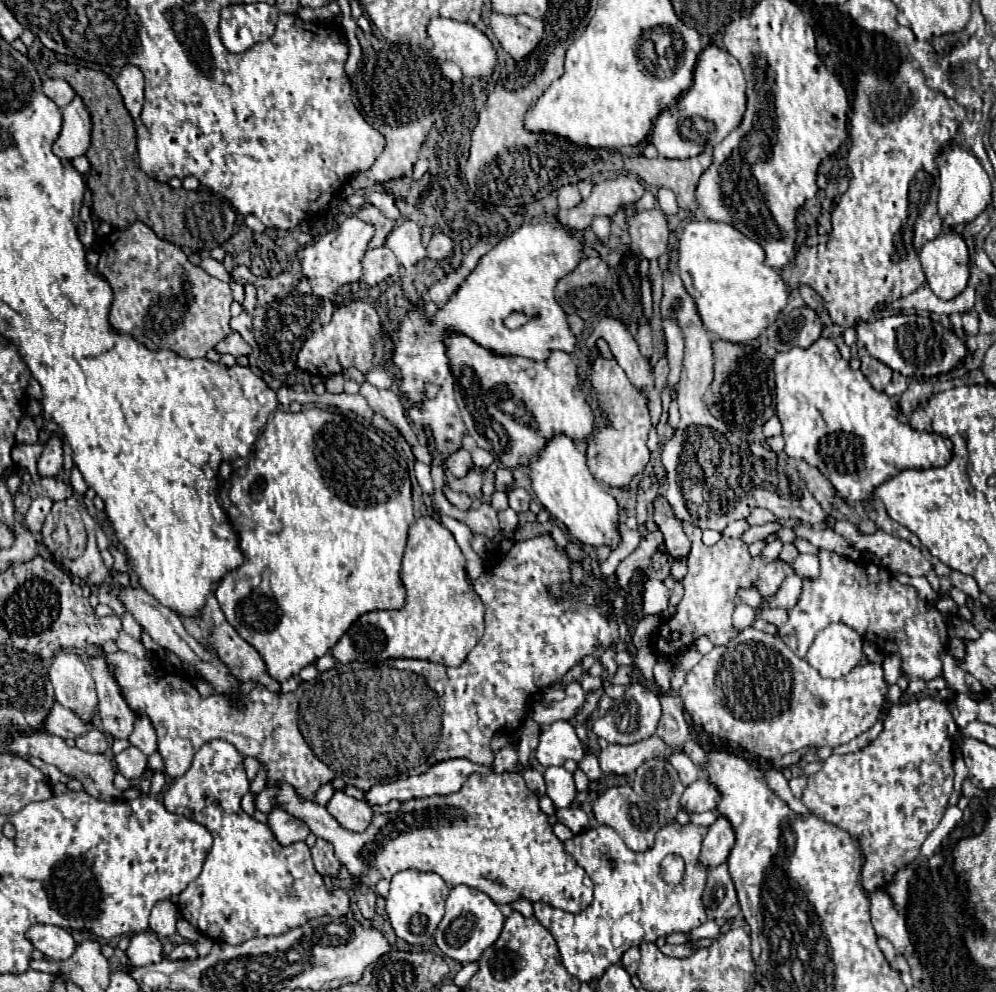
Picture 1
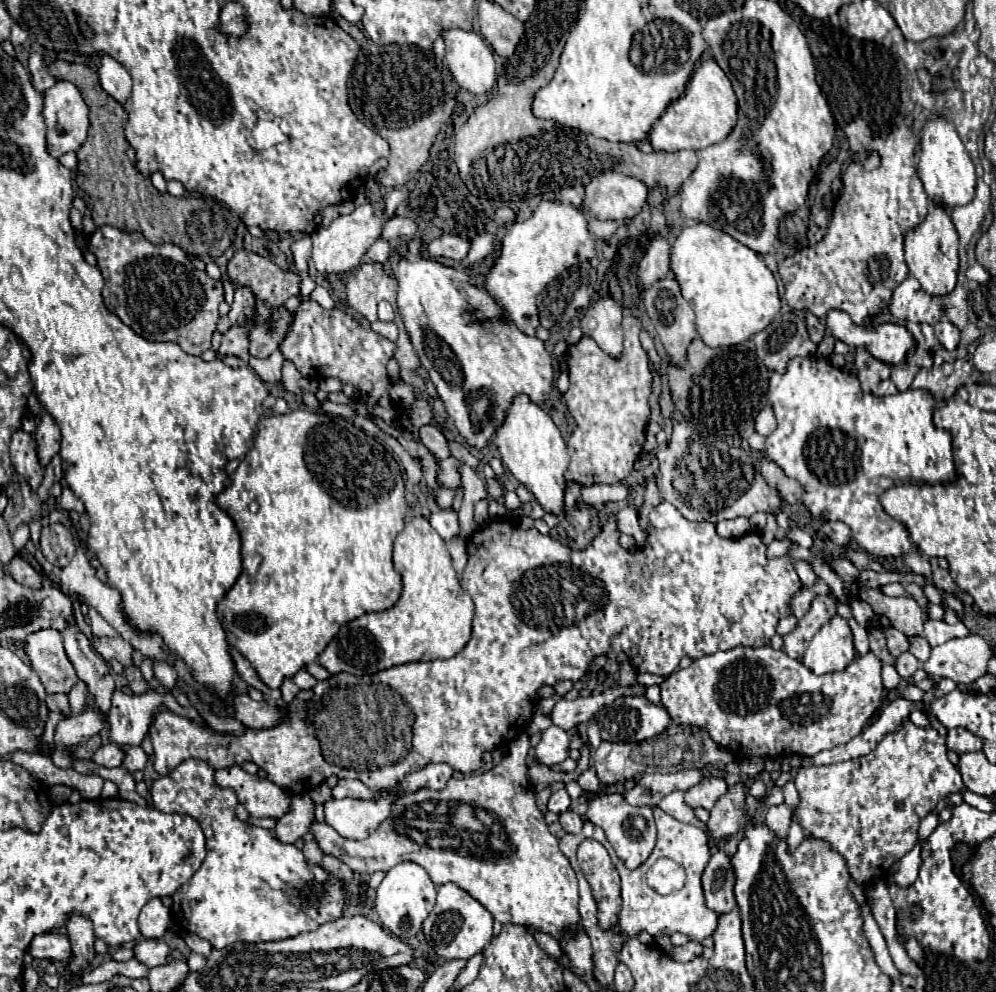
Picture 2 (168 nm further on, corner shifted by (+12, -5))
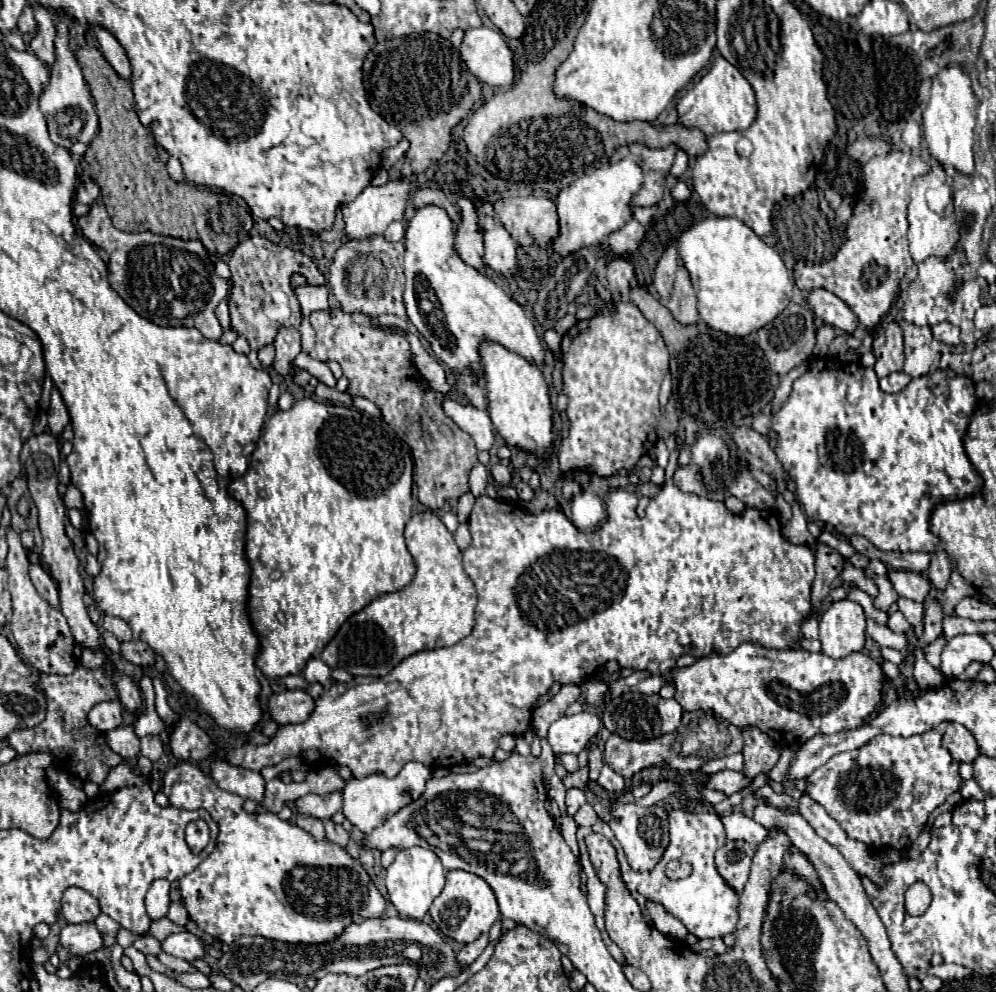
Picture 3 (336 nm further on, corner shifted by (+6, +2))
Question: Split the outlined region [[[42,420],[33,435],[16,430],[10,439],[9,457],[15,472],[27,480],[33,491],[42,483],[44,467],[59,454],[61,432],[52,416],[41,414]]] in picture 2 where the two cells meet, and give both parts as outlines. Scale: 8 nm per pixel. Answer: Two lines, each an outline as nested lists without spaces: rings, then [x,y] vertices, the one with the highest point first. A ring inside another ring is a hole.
[[[44,413],[41,416],[42,420],[33,434],[33,439],[36,443],[38,462],[40,466],[45,467],[56,454],[59,454],[61,432],[50,414]]]
[[[22,429],[16,430],[10,439],[9,457],[15,472],[27,480],[33,491],[42,483],[44,467],[40,466],[33,435]]]

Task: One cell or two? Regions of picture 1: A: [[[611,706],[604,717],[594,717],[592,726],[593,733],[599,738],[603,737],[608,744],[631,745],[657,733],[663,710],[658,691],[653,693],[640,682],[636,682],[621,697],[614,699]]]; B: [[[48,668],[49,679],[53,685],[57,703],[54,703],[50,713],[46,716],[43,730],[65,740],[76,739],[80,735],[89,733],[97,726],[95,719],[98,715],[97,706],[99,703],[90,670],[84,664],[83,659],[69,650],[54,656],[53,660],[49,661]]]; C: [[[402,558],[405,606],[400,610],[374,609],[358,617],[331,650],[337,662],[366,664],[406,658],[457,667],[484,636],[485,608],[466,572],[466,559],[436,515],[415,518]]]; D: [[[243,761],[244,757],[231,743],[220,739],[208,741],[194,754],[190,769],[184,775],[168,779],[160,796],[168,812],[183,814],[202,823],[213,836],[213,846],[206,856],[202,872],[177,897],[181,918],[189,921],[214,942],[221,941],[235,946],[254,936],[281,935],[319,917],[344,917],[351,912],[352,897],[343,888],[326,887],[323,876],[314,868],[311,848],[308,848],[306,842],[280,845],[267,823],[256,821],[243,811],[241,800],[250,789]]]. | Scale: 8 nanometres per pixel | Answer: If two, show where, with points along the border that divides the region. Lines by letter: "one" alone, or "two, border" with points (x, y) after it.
A: one
B: two, border (57, 703), (59, 702), (73, 710), (85, 720), (94, 721)
C: one
D: one

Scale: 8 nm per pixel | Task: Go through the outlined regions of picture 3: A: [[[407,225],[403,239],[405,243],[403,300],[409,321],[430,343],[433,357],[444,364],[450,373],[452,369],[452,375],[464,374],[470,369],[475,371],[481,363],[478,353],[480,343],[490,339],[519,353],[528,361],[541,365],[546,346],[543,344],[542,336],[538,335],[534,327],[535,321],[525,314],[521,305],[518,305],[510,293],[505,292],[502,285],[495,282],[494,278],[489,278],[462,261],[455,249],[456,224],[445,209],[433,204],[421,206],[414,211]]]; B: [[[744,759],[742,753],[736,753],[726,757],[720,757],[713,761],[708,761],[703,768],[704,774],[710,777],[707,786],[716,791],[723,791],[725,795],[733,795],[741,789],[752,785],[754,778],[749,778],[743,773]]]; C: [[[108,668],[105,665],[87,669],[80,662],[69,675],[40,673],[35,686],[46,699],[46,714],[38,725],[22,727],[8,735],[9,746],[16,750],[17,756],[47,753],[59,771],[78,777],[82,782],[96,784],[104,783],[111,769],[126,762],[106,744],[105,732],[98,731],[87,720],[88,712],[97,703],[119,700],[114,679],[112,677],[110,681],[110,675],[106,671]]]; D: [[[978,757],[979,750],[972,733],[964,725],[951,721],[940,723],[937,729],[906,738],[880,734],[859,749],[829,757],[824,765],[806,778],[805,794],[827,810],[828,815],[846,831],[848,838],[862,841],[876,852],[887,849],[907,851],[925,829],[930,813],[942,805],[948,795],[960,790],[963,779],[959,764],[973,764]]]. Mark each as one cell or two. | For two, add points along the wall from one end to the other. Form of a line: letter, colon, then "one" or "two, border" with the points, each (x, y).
A: one
B: two, border (742, 771), (725, 769), (714, 772), (710, 776)
C: one
D: two, border (937, 729), (936, 731), (940, 735), (940, 743), (958, 764)

